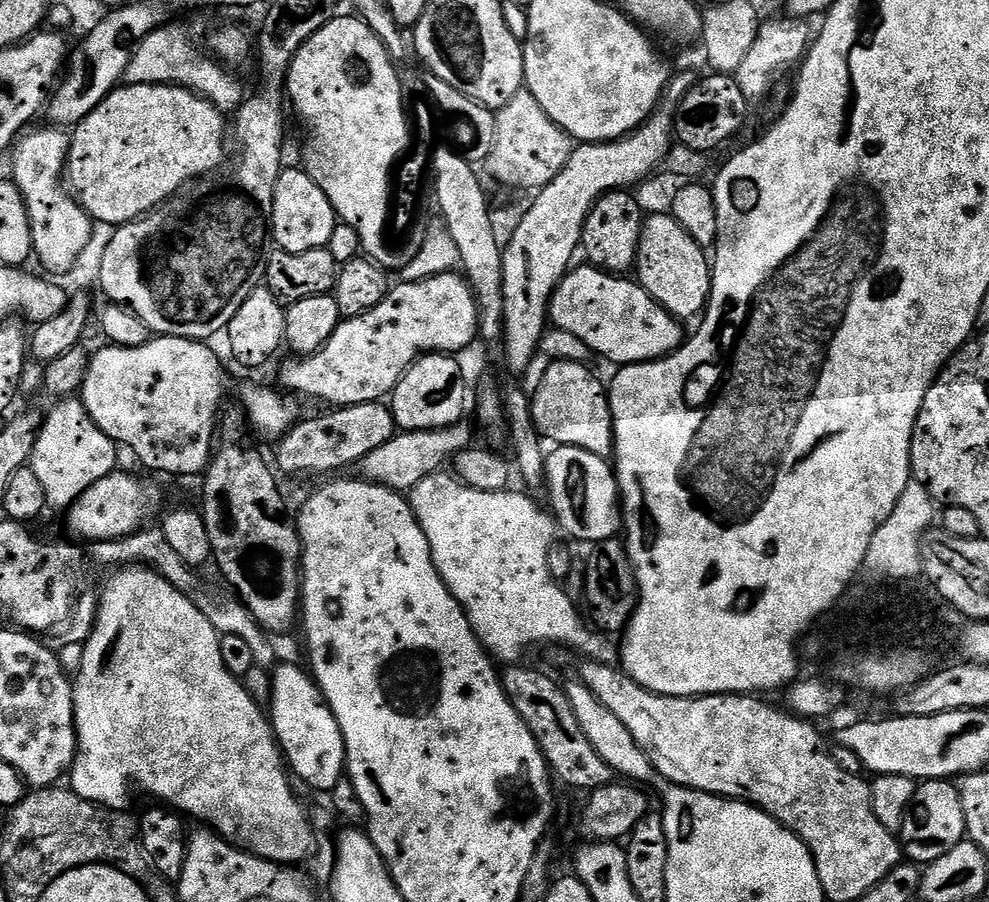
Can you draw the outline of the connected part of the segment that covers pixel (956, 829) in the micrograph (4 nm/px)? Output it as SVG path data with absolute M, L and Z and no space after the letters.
M925 780L917 787L912 805L904 816L898 839L902 852L909 861L921 866L933 864L942 854L954 850L954 846L965 843L964 811L960 801L960 789L946 780Z

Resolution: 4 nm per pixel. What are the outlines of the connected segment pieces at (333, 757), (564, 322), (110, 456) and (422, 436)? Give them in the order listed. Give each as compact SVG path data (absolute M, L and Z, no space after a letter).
M283 662L277 663L272 668L270 672L270 677L272 677L270 723L272 731L276 734L276 742L280 745L280 751L287 767L293 773L301 775L312 790L328 794L331 793L336 783L342 779L346 772L344 739L342 738L342 730L338 726L334 714L328 709L328 704L324 701L324 695L320 692L320 688L311 675L303 667L301 668L296 664L283 664Z
M595 266L573 267L554 290L548 303L548 319L552 328L560 328L566 334L574 334L588 348L589 353L609 360L615 366L649 364L651 360L663 360L672 355L686 339L685 325L670 315L660 303L632 278L621 278Z
M65 398L59 401L53 408L52 412L45 415L43 426L38 431L34 450L28 466L34 470L42 483L42 490L46 493L46 498L49 507L53 509L65 509L71 507L73 501L77 499L85 490L89 489L94 482L100 481L112 471L117 469L119 447L116 442L103 434L102 430L98 429L96 423L90 418L89 412L86 410L83 401L78 398Z
M467 422L434 430L417 432L400 430L394 438L390 438L390 442L386 442L386 446L378 446L378 450L370 450L370 454L366 454L366 458L358 465L359 475L384 488L392 488L398 493L407 494L414 486L418 486L418 482L422 482L422 478L441 471L453 456L473 447L473 444L472 428Z

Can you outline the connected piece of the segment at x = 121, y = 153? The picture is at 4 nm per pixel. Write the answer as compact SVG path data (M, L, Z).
M174 84L117 86L75 129L76 137L71 137L66 161L71 195L97 225L131 224L169 203L183 184L210 175L223 162L224 120L225 113L188 88Z

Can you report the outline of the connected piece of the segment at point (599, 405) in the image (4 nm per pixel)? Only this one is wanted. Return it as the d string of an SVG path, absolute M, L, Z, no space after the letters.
M554 360L549 368L540 376L540 385L536 393L531 393L532 421L545 441L553 440L556 446L574 446L582 450L590 450L590 454L608 458L613 455L616 439L612 429L612 411L608 401L608 388L591 372L587 363L579 360Z

